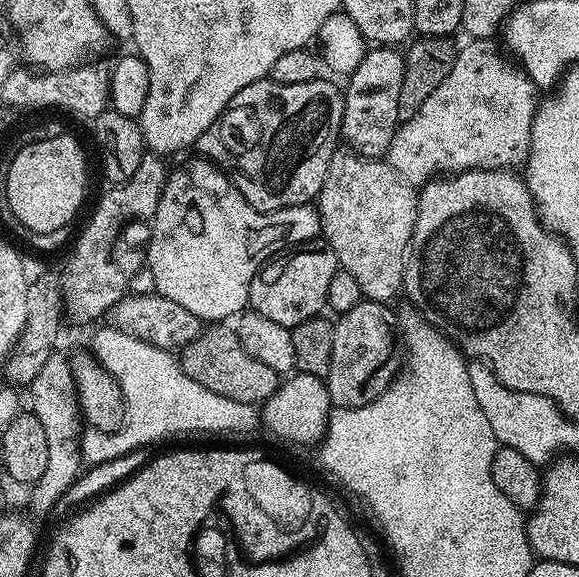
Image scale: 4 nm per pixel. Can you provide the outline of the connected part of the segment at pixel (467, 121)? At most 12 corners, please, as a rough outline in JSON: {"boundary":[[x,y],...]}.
{"boundary":[[494,42],[461,45],[393,136],[415,188],[529,159],[538,89]]}

